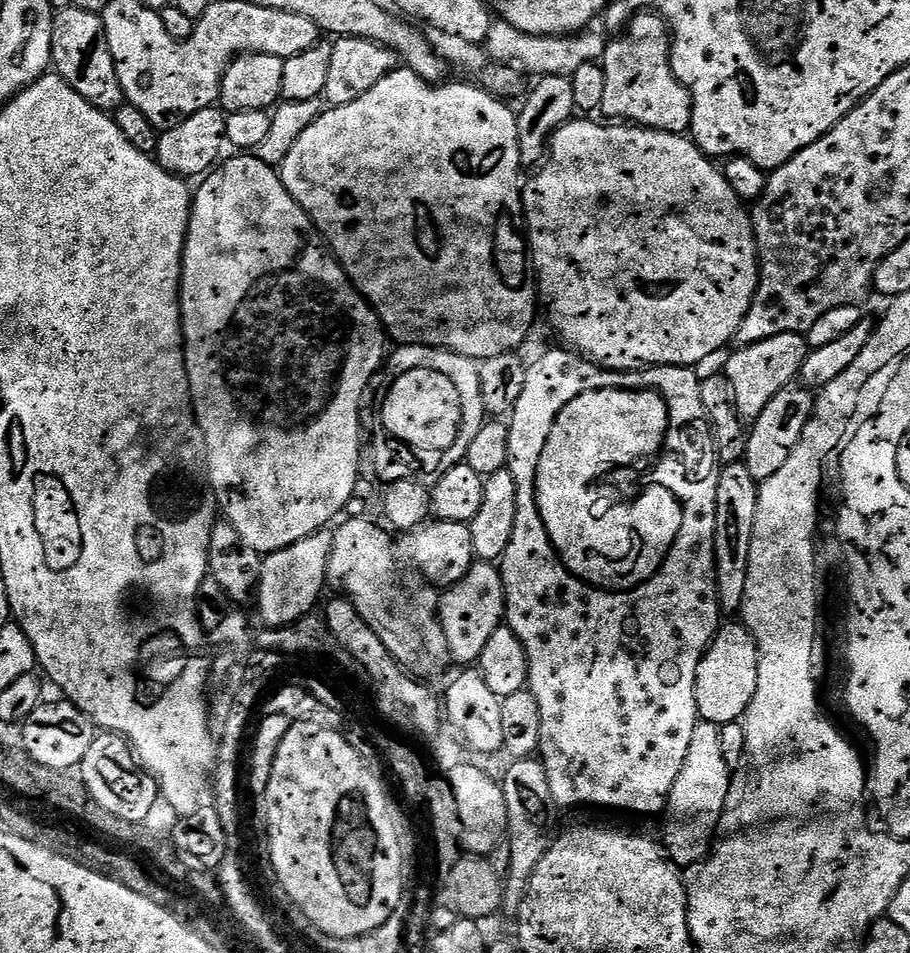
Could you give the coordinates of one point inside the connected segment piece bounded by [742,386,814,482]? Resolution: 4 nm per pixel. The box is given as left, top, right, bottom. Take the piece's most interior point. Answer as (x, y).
(776, 431)

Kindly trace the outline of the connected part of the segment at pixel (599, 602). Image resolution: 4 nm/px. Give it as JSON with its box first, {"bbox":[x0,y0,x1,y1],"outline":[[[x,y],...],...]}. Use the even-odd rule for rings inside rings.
{"bbox":[498,350,722,817],"outline":[[[571,350],[564,352],[548,352],[545,356],[537,358],[533,364],[526,367],[526,383],[522,385],[522,394],[518,398],[518,406],[514,406],[508,425],[508,476],[512,480],[512,491],[516,498],[516,509],[514,510],[514,530],[510,534],[510,542],[506,542],[506,550],[500,555],[498,567],[500,578],[504,587],[504,620],[506,626],[516,636],[518,642],[524,648],[524,653],[528,659],[528,681],[527,691],[531,692],[536,709],[540,715],[540,744],[538,747],[538,759],[541,768],[544,769],[544,781],[548,783],[548,795],[551,803],[557,804],[560,808],[613,808],[616,812],[633,812],[636,816],[656,816],[659,817],[665,811],[665,802],[671,790],[671,786],[678,774],[684,757],[688,753],[691,732],[698,723],[698,717],[690,707],[690,696],[686,691],[686,685],[696,675],[698,662],[704,656],[704,651],[709,644],[716,639],[721,631],[720,619],[722,613],[720,602],[716,599],[716,581],[714,579],[714,564],[710,559],[706,549],[712,543],[712,515],[716,509],[716,486],[718,467],[718,453],[714,432],[708,429],[708,424],[704,421],[706,409],[700,397],[701,381],[696,380],[695,371],[692,368],[649,368],[641,370],[631,377],[630,384],[636,390],[655,390],[663,396],[668,407],[668,434],[664,438],[663,456],[664,464],[668,469],[663,476],[663,484],[666,490],[674,494],[674,498],[680,503],[682,510],[681,526],[678,536],[674,538],[672,548],[666,554],[662,566],[656,571],[645,584],[640,584],[631,590],[601,590],[591,587],[583,580],[577,580],[560,563],[557,554],[551,548],[548,535],[544,530],[544,523],[540,518],[540,511],[536,506],[536,474],[538,472],[538,462],[542,458],[542,450],[546,448],[546,438],[550,436],[550,430],[558,418],[558,414],[574,398],[578,398],[587,392],[593,392],[596,388],[611,388],[614,380],[611,375],[605,374],[597,368],[591,360],[586,360],[582,356],[576,355]]]}

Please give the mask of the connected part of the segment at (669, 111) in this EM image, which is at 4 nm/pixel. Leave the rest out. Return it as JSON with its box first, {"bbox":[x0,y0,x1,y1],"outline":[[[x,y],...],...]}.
{"bbox":[599,10,692,133],"outline":[[[641,10],[627,21],[620,36],[609,39],[604,52],[602,67],[606,74],[606,90],[602,93],[602,106],[599,111],[608,118],[619,118],[645,128],[658,128],[667,132],[687,133],[692,127],[692,91],[679,80],[670,66],[672,57],[672,37],[668,24],[659,12]]]}

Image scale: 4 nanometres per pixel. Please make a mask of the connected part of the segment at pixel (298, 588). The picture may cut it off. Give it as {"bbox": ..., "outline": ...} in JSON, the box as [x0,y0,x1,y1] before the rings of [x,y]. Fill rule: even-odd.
{"bbox":[256,536,330,628],"outline":[[[315,536],[267,555],[261,569],[260,585],[257,588],[256,595],[256,604],[260,606],[260,614],[264,622],[262,624],[265,627],[282,628],[283,626],[289,626],[315,611],[314,606],[319,602],[326,588],[330,570],[328,542],[324,538],[326,537]]]}

